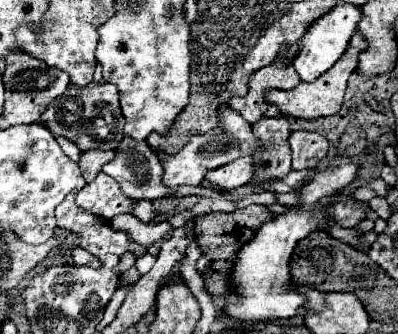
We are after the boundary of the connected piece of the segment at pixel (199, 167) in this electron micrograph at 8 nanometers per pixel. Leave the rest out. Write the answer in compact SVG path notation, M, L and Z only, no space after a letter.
M220 105L218 109L218 127L210 129L204 135L192 135L188 139L188 143L176 153L176 155L168 155L168 153L158 153L158 159L164 167L164 175L162 175L162 185L166 187L180 187L180 185L200 185L200 181L204 179L206 171L216 169L220 165L226 165L238 157L246 157L250 155L260 143L258 139L252 135L252 129L248 125L248 121L242 119L240 113L236 113L230 105Z

